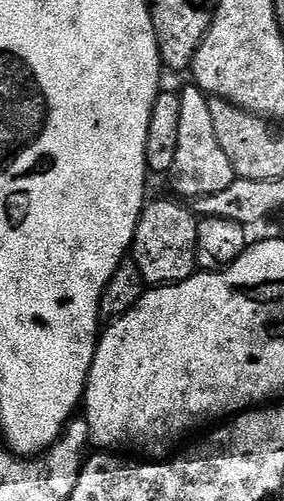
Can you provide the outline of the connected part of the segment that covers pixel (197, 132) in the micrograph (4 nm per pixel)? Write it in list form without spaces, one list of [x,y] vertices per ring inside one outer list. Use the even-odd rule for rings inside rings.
[[[187,84],[178,94],[180,100],[180,133],[176,139],[176,164],[172,164],[168,181],[174,185],[179,199],[193,200],[200,196],[212,196],[228,188],[235,180],[232,160],[228,160],[220,140],[216,140],[216,128],[212,125],[210,98],[197,86]]]

